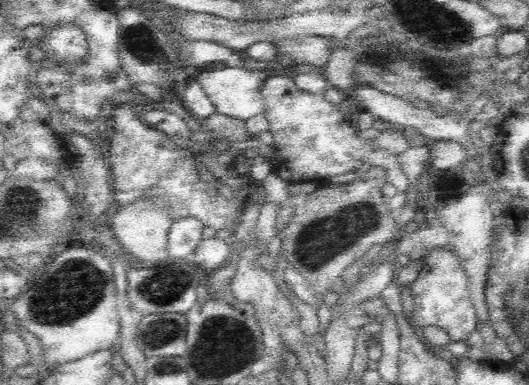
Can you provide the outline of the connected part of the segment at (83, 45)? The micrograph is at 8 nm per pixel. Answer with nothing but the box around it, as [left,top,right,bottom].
[30,23,88,63]

